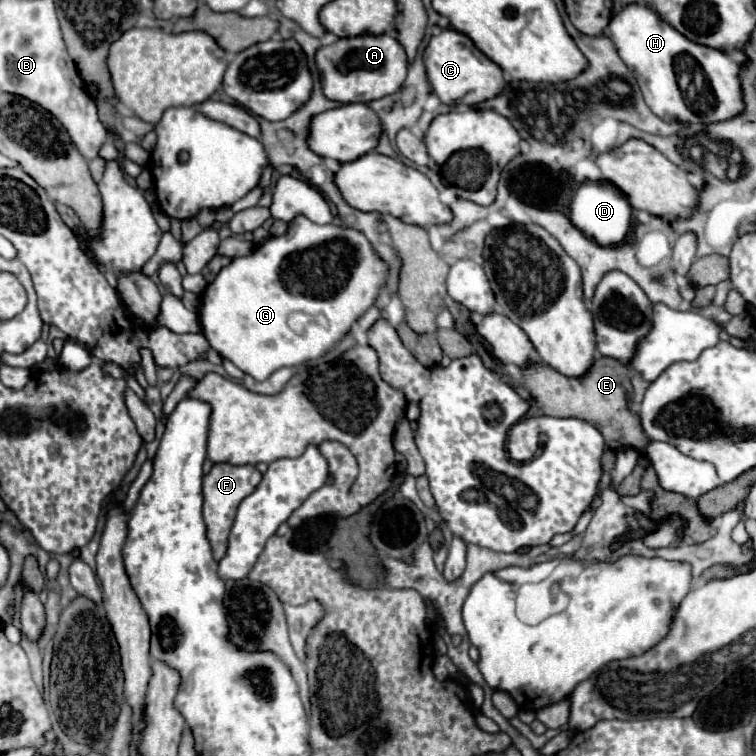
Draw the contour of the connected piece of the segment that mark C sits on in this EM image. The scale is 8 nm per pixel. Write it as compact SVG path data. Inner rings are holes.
M445 29L429 41L425 49L425 65L433 93L447 105L477 105L497 97L505 87L503 69L485 57L467 35L455 29Z

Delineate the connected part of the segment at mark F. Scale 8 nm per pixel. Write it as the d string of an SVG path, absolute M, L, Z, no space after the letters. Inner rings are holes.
M215 463L207 475L203 475L203 519L207 525L207 539L213 549L215 561L221 561L227 551L227 537L231 525L235 521L235 513L239 503L253 493L259 485L261 473L255 465L231 465L231 463Z

